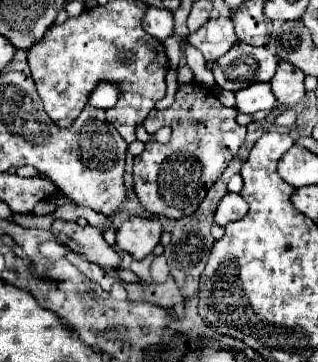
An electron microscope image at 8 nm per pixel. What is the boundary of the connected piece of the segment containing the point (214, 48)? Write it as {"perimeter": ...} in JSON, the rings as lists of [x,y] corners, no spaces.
{"perimeter":[[[224,17],[210,19],[198,31],[192,31],[188,35],[188,43],[198,47],[206,61],[216,61],[236,43],[234,25],[230,19],[224,19]]]}

